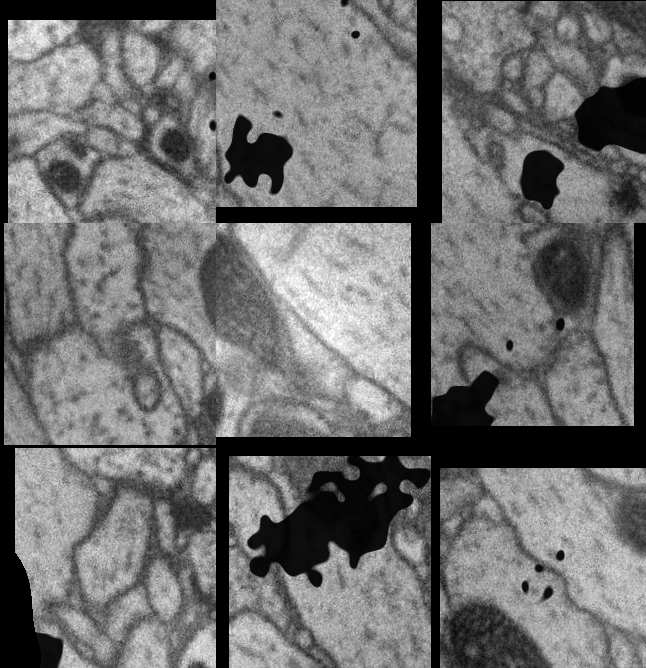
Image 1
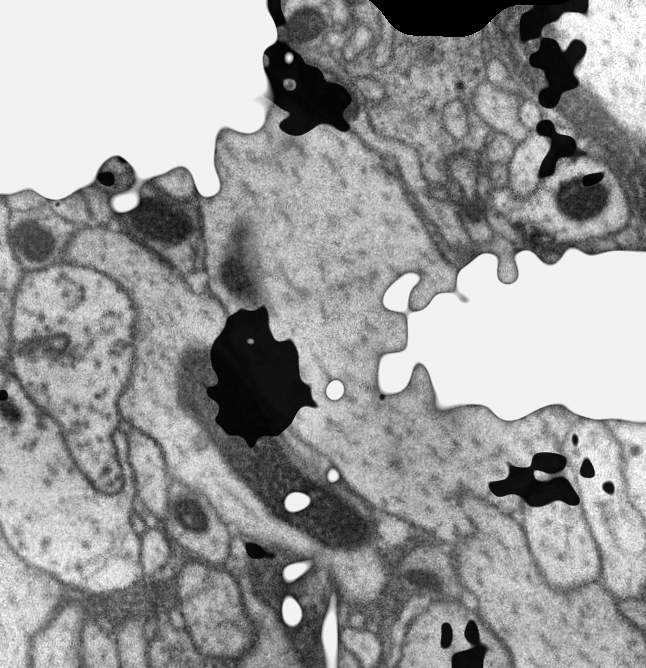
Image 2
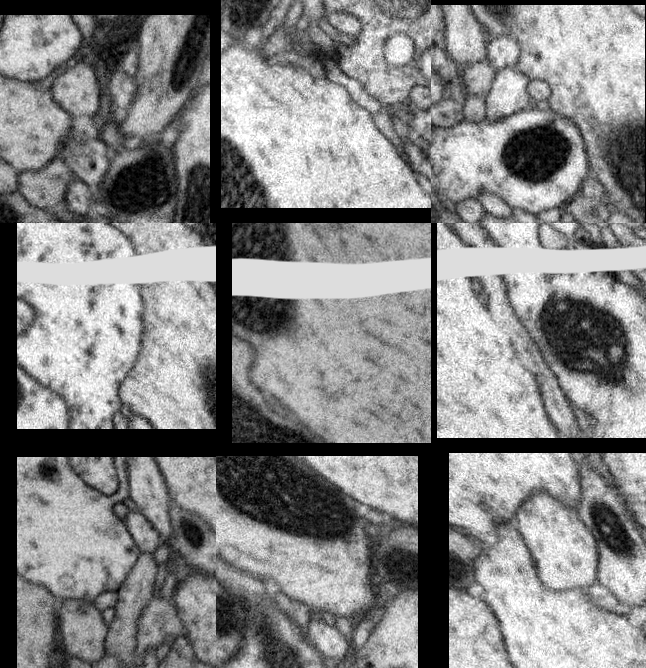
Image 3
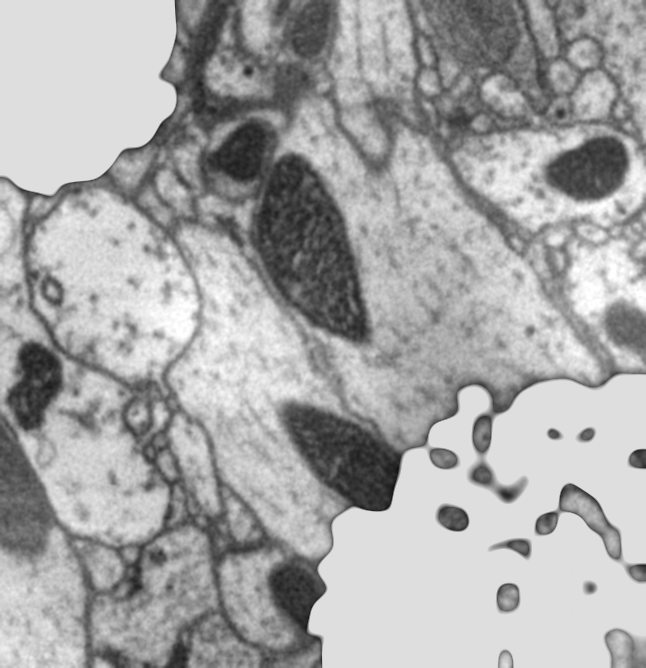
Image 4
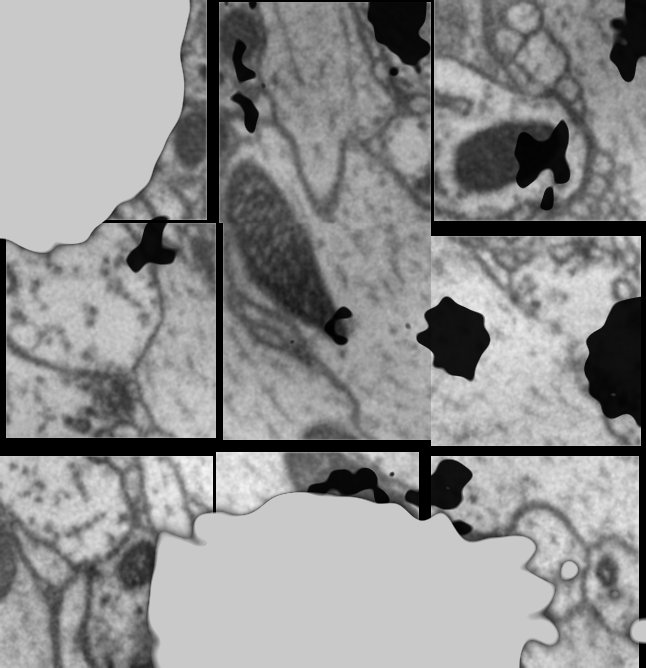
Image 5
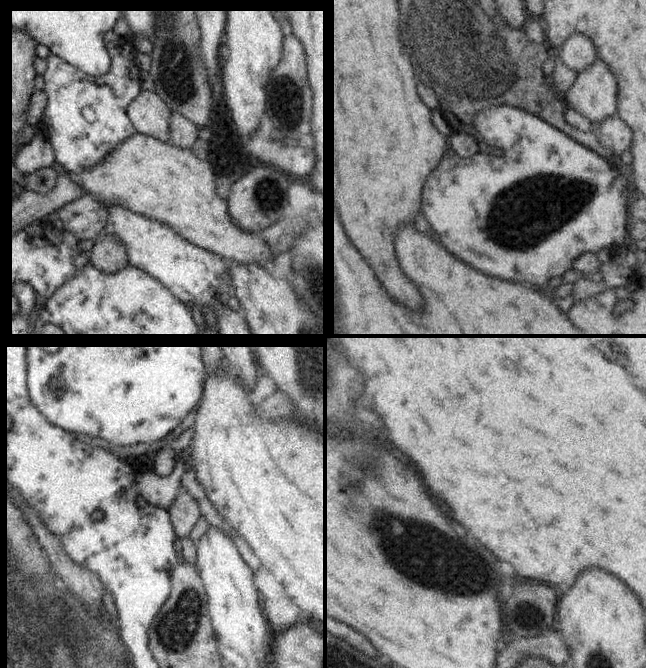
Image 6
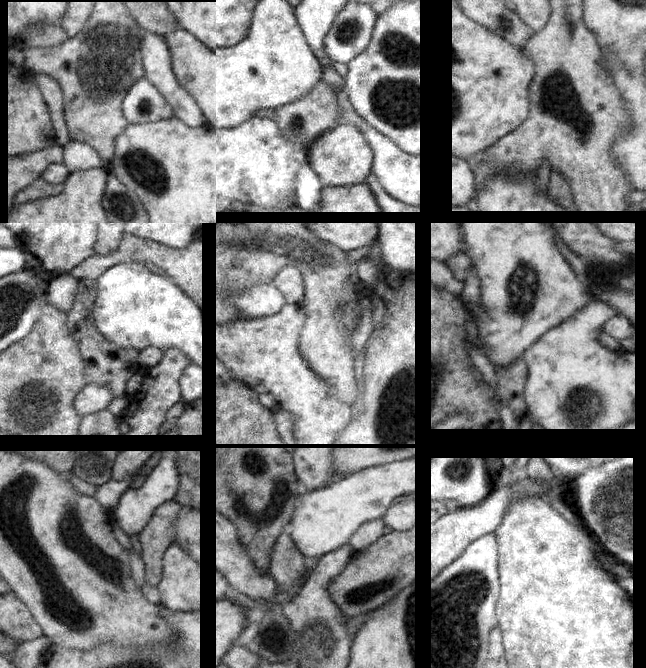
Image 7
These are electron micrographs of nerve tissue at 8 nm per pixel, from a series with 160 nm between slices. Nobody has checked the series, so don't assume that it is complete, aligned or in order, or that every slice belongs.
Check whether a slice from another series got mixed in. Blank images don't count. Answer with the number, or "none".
7

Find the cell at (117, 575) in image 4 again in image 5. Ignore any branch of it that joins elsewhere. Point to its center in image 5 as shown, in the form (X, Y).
(50, 565)

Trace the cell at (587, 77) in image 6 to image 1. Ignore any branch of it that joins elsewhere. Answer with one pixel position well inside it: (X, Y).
(565, 99)

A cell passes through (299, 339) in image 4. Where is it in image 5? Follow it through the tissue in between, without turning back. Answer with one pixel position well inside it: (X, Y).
(261, 456)

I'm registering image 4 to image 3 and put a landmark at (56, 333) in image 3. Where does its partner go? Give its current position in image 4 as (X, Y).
(99, 313)

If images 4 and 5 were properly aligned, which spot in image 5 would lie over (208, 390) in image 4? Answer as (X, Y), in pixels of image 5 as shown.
(166, 380)

